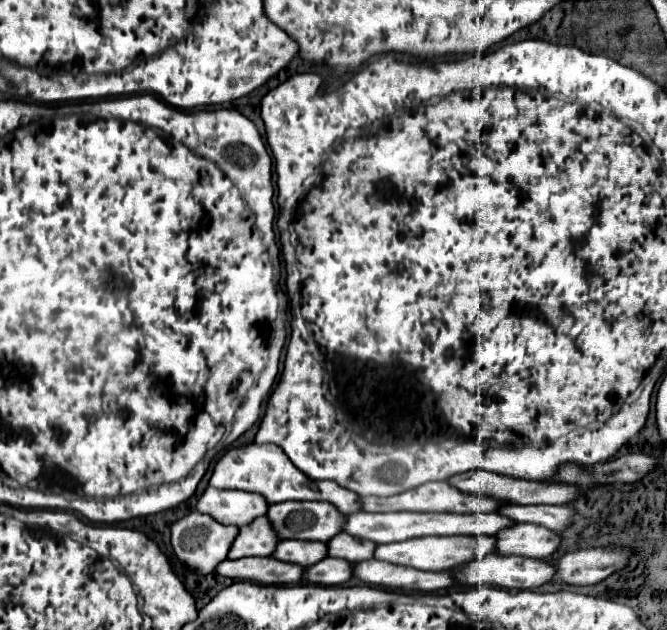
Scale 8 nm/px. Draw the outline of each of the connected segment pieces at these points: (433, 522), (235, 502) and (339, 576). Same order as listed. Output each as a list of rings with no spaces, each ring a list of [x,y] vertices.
[[[357,512],[349,514],[345,522],[345,532],[357,538],[373,540],[375,544],[387,544],[387,542],[399,542],[399,540],[411,540],[421,536],[453,536],[453,534],[497,534],[505,528],[511,528],[515,522],[501,514],[421,514],[421,512],[391,512],[391,514],[369,514],[369,512]]]
[[[207,488],[197,502],[197,510],[213,516],[221,524],[247,526],[259,516],[265,516],[269,502],[261,494],[241,490],[217,490]]]
[[[325,558],[313,566],[309,566],[305,570],[305,582],[311,582],[311,584],[323,584],[323,586],[341,586],[345,582],[349,582],[353,578],[353,566],[351,562],[343,562],[341,558]]]

